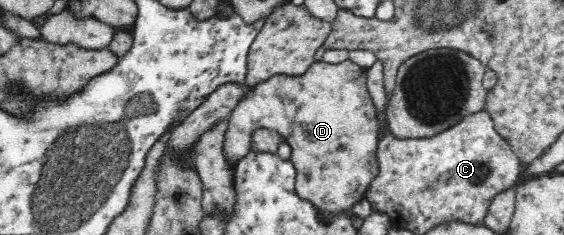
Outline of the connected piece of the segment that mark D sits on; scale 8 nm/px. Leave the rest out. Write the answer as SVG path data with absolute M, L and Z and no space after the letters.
M347 59L338 64L316 61L304 75L274 75L254 87L249 87L238 101L234 111L227 119L223 151L228 166L239 168L251 150L252 131L267 127L277 131L286 139L292 153L291 163L296 168L297 195L310 202L321 215L330 213L350 213L350 207L366 198L373 180L379 175L377 145L380 136L380 120L376 114L370 92L367 88L366 69Z

